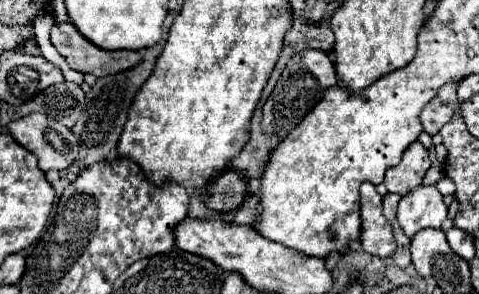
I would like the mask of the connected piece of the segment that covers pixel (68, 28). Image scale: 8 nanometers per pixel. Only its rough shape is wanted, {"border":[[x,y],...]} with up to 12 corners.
{"border":[[68,22],[50,42],[72,70],[96,78],[140,64],[140,50],[96,48]]}

